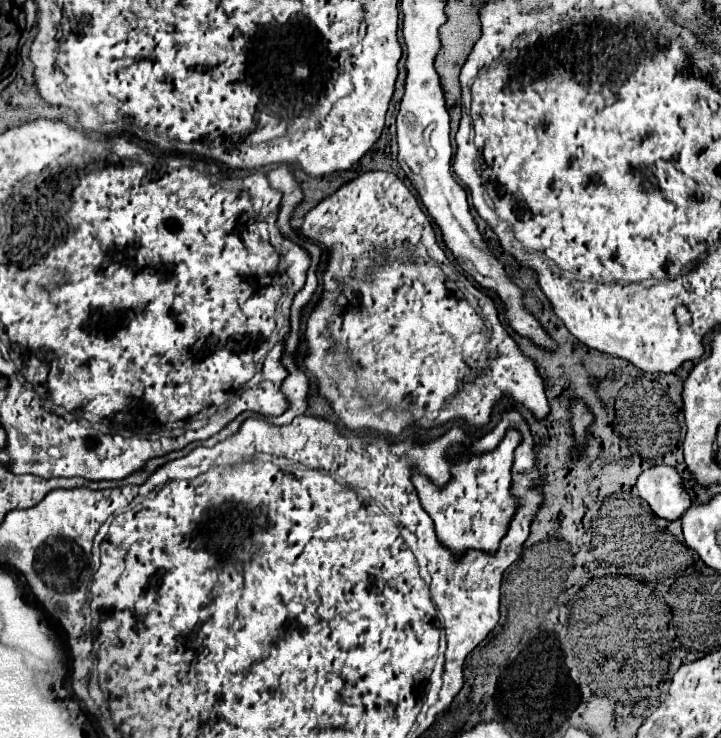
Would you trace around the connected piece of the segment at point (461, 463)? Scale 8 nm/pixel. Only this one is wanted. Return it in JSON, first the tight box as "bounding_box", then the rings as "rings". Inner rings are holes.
{"bounding_box":[412,428,520,558],"rings":[[[510,428],[492,452],[472,454],[466,446],[452,444],[448,450],[450,480],[440,488],[422,472],[414,472],[412,482],[418,490],[418,498],[422,500],[424,510],[436,524],[438,542],[448,548],[454,558],[460,558],[466,550],[496,552],[496,548],[500,548],[500,540],[506,536],[518,510],[518,500],[510,488],[514,450],[520,440],[520,432]]]}

